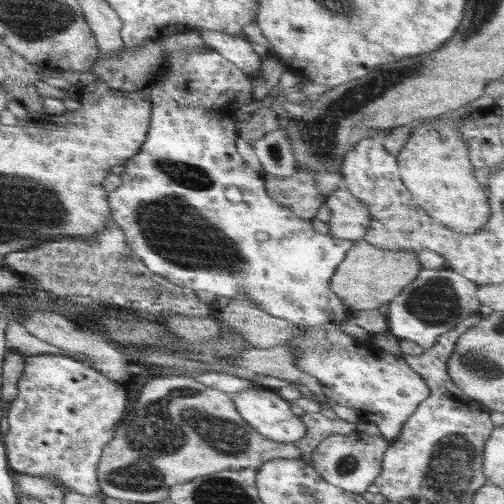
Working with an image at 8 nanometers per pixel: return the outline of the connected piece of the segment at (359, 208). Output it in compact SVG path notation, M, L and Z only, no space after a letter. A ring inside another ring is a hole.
M342 187L326 198L326 205L331 212L330 236L352 241L362 239L372 220L366 205Z

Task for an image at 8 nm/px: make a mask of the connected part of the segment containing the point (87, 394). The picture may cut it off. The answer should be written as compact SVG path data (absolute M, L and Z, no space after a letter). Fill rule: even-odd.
M44 353L25 357L23 374L26 379L18 380L17 394L7 414L6 433L3 442L7 462L14 473L26 473L46 477L66 485L70 491L85 496L102 495L96 469L102 449L113 438L118 422L129 409L133 396L126 386L110 381L94 367L73 357Z

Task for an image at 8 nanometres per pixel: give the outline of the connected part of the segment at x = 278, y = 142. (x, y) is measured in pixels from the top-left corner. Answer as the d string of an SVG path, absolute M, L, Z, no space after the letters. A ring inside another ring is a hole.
M278 128L252 144L264 174L286 178L296 172L298 166L293 160L295 153L288 142L286 130Z

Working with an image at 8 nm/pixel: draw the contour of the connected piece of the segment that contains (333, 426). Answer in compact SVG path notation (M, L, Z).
M304 413L300 416L303 424L306 426L307 432L304 439L294 443L301 450L301 457L304 462L310 464L314 449L322 440L336 434L344 434L348 430L344 430L348 424L342 418L330 419L320 413Z

